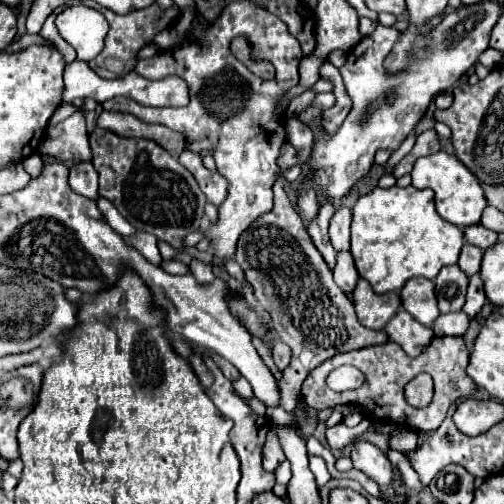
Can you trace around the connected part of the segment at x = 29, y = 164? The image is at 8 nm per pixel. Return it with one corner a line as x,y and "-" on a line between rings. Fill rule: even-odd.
31,154
31,156
25,160
25,168
27,168
27,172
29,172
31,176
37,176
37,174
41,172
41,168
43,168
41,156
39,156
39,154

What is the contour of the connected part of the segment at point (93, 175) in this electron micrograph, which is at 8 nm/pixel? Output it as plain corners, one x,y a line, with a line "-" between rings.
77,162
69,168
69,186
89,198
97,198
97,172
91,162

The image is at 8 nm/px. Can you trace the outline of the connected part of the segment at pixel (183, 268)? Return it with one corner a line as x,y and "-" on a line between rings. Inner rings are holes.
169,260
169,262
163,262
163,266
161,266
165,272
169,272
169,274
179,274
179,276
183,276
183,274
189,274
191,270
189,270
189,266
187,264
183,264
183,262
179,262
179,260

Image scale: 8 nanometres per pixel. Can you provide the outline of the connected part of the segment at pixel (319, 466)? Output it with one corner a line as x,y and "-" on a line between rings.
311,456
309,460
311,460
311,470
313,470
315,478
317,478
317,486
325,486
331,476
329,476
329,472
327,472
323,460
319,460
319,458
315,458
315,456

